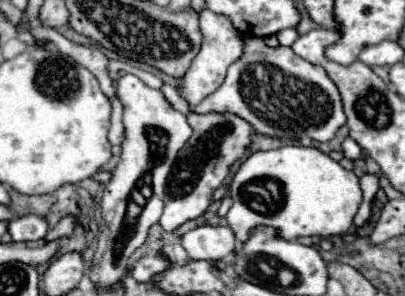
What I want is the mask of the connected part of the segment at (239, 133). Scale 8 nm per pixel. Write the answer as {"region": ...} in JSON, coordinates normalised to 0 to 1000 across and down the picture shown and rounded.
{"region":[[[400,287],[395,301],[405,328],[425,348],[430,368],[464,389],[464,416],[474,422],[479,449],[454,490],[454,503],[440,517],[440,537],[415,591],[415,645],[410,645],[410,699],[395,733],[395,760],[405,780],[430,780],[449,753],[494,733],[514,693],[523,686],[523,652],[548,625],[548,611],[563,591],[563,564],[598,530],[602,503],[617,483],[617,449],[627,443],[602,402],[573,389],[573,382],[474,382],[474,361],[464,341],[444,328],[435,294]]]}

